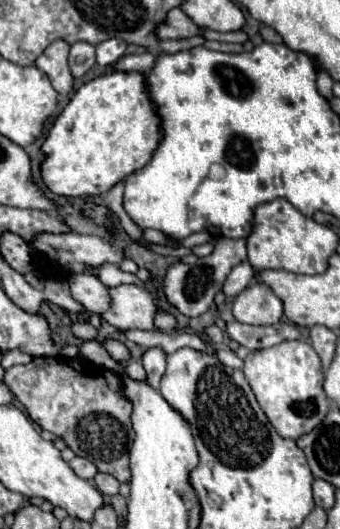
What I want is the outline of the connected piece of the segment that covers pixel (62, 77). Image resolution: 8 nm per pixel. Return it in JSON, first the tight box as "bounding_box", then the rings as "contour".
{"bounding_box":[35,41,73,97],"contour":[[[55,41],[35,61],[35,67],[39,67],[51,79],[55,91],[63,97],[67,97],[73,89],[73,75],[69,71],[67,55],[69,55],[69,45],[65,41]]]}

